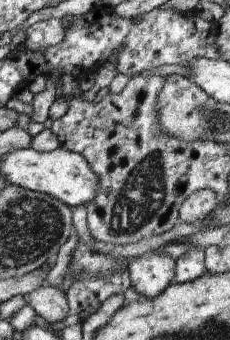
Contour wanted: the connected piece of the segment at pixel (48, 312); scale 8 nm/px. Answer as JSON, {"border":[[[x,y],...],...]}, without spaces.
{"border":[[[45,282],[22,297],[25,303],[49,324],[62,321],[69,314],[69,301],[62,287],[55,287]]]}

